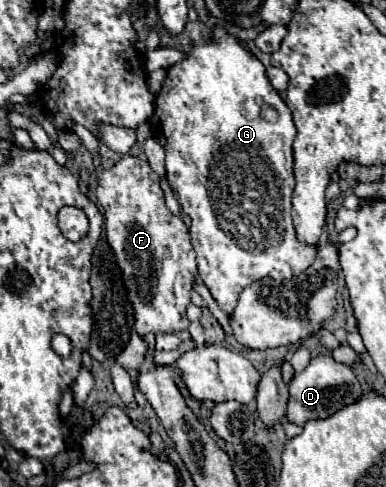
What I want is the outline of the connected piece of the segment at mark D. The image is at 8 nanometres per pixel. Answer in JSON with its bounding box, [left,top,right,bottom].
[287,354,363,426]

